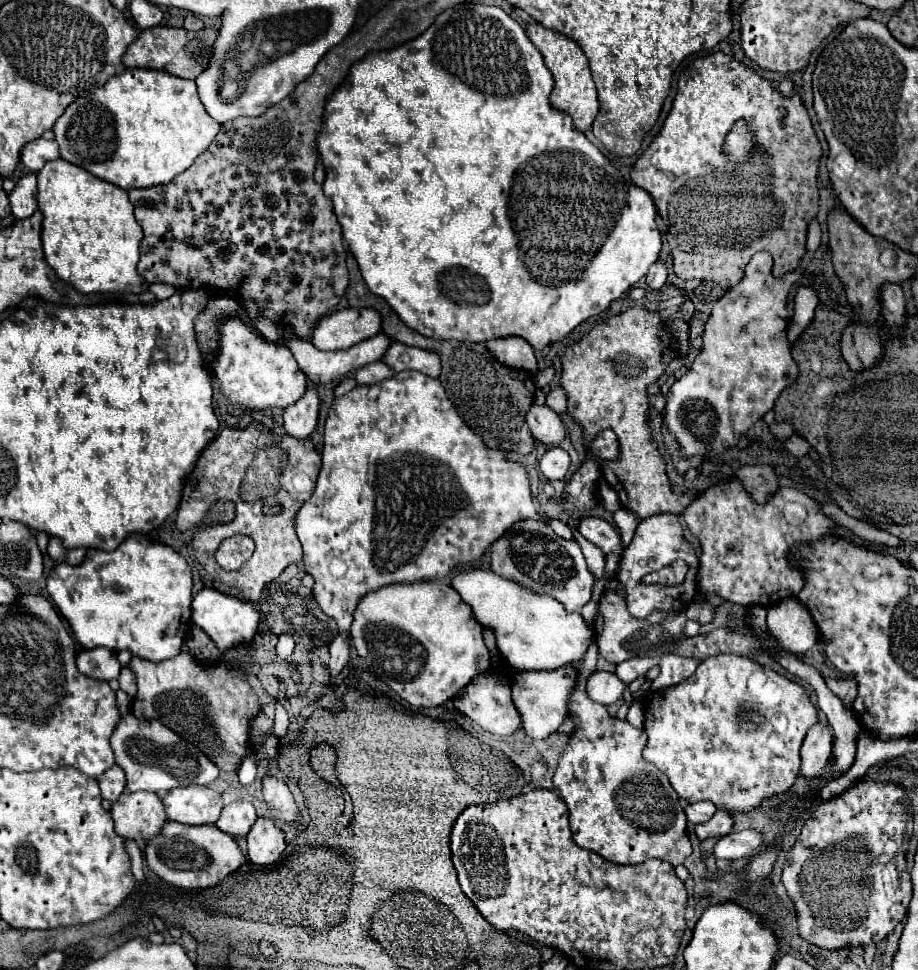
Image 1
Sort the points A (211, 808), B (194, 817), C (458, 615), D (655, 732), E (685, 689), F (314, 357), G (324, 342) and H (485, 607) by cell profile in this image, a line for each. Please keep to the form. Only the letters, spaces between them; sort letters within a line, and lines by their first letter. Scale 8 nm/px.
A B
C
D E
F
G
H

